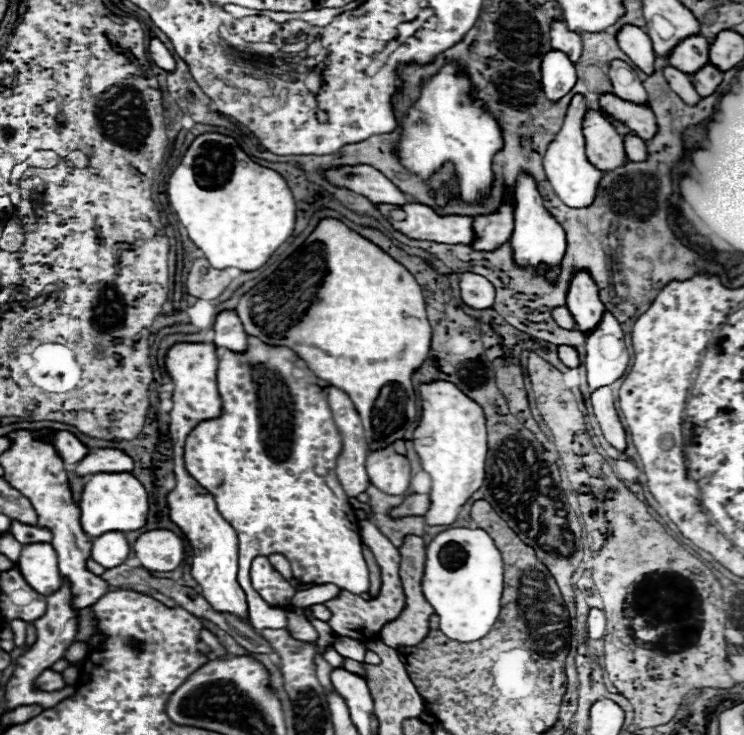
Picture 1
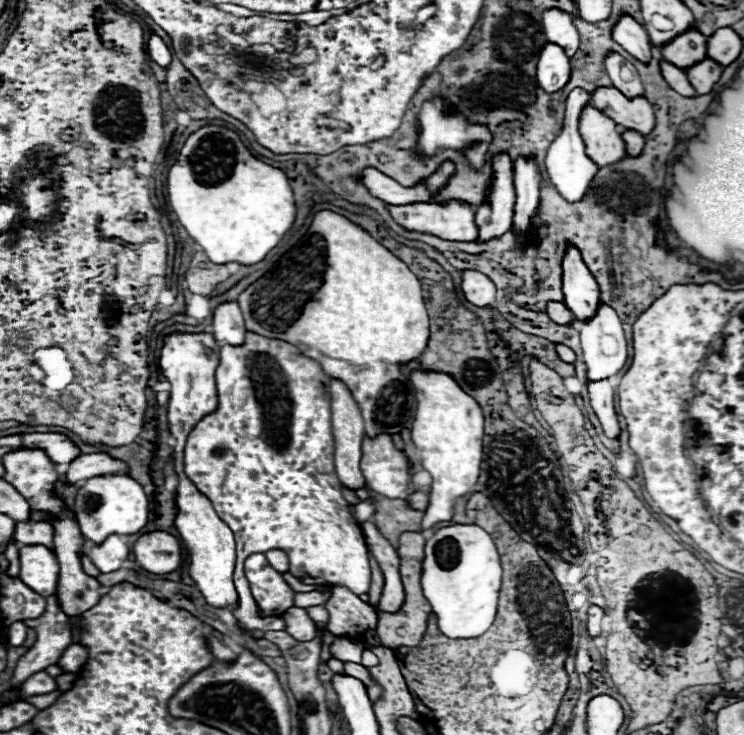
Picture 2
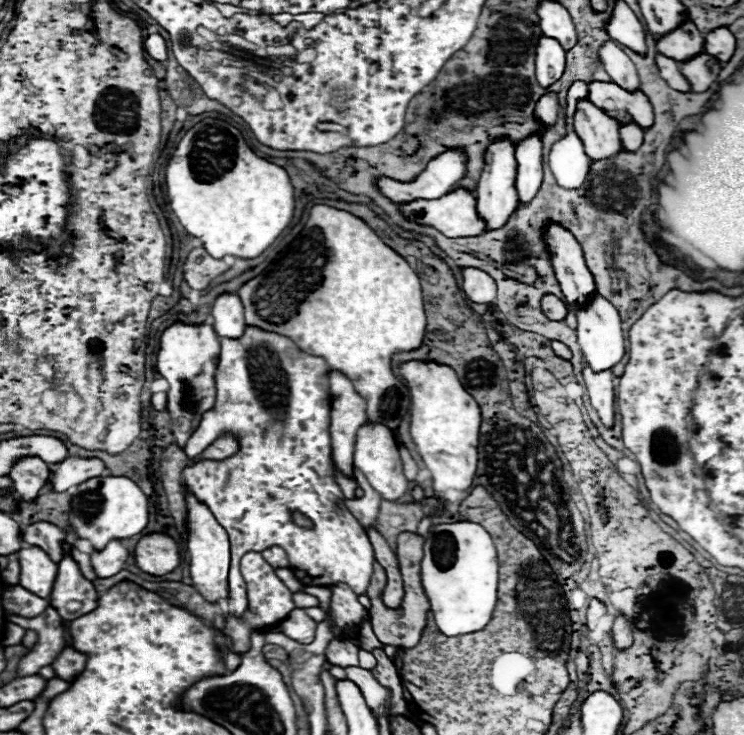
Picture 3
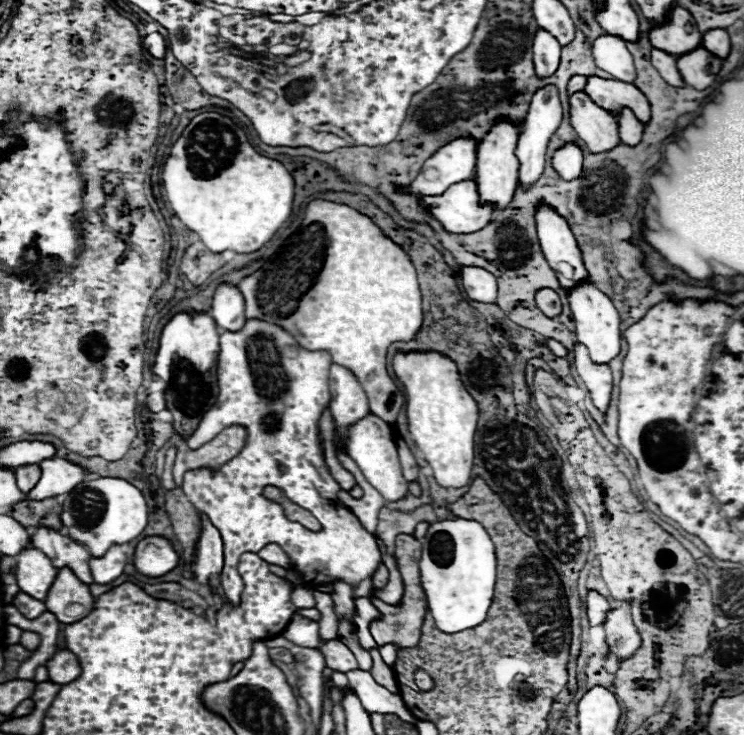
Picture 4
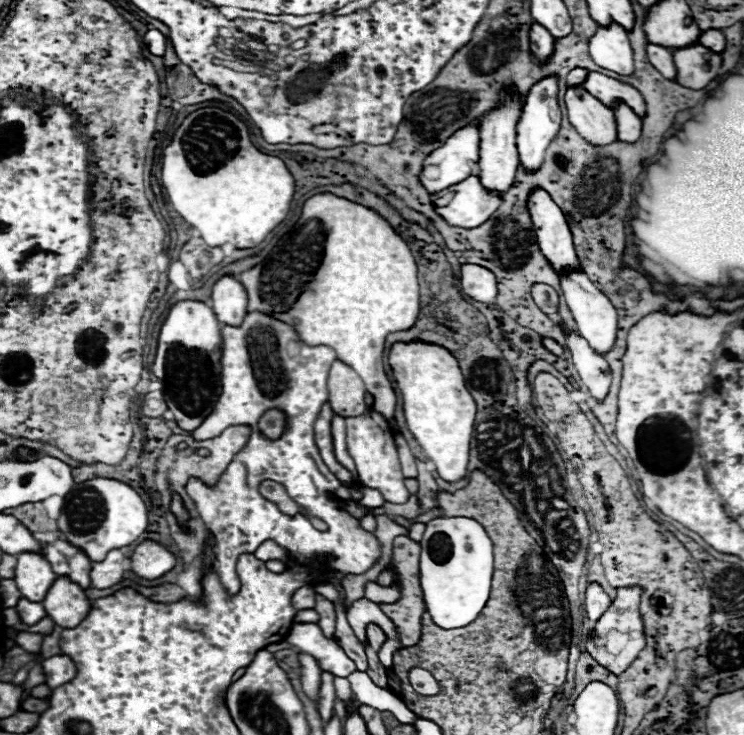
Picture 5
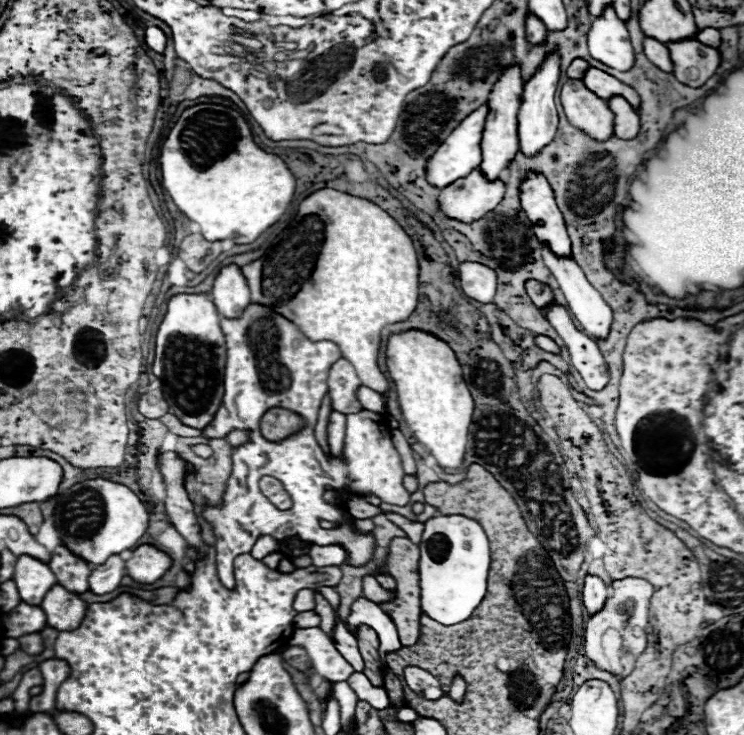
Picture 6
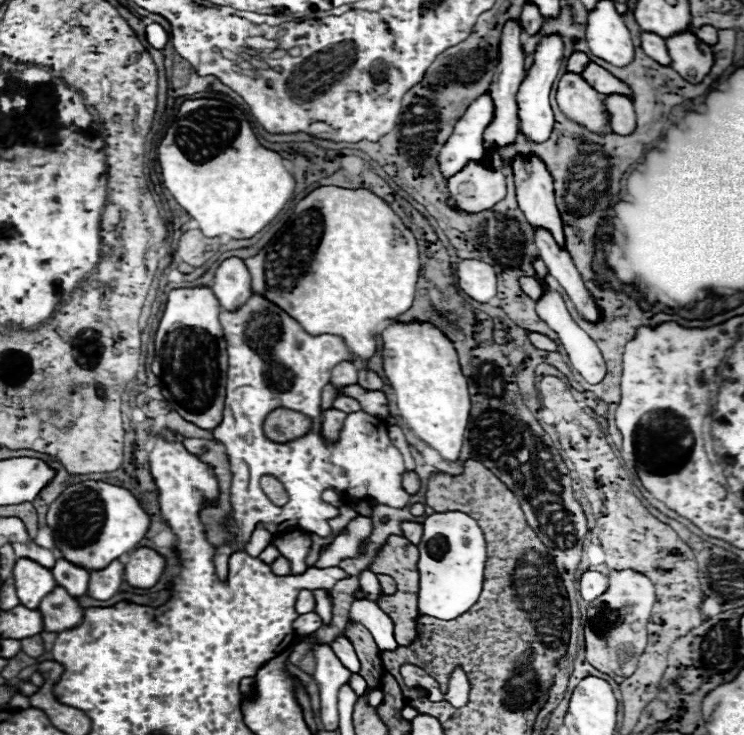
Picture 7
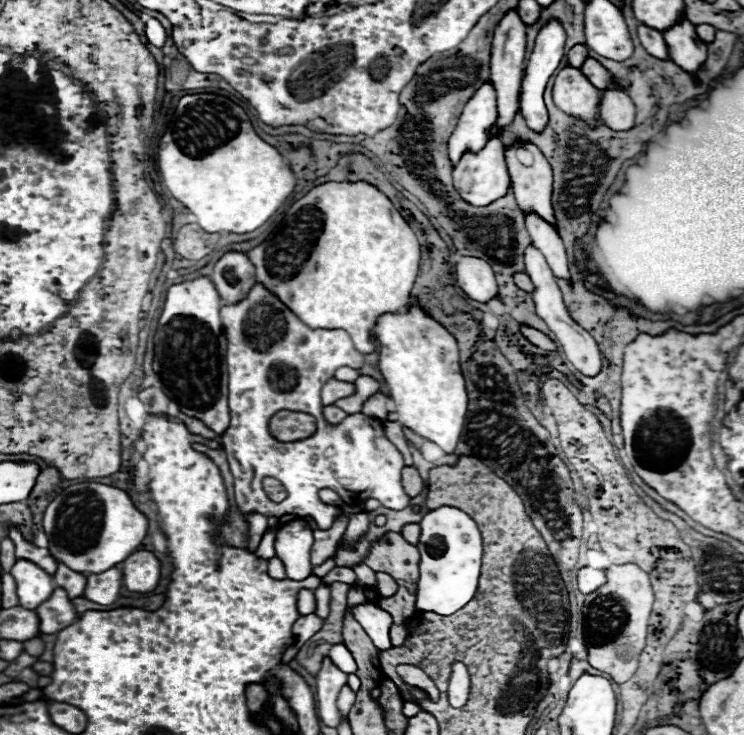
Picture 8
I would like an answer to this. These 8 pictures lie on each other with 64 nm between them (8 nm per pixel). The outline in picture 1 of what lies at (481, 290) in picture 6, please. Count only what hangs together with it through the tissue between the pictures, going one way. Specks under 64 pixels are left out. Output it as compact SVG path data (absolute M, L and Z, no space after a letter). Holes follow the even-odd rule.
M464 272L460 274L460 296L468 306L476 310L484 310L494 304L496 288L484 276Z

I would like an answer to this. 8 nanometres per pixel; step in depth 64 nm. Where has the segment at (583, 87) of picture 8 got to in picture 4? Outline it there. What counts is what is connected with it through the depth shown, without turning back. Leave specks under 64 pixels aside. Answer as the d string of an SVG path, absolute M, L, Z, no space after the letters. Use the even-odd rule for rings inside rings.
M586 92L570 96L570 124L590 152L608 152L620 144L616 116L596 106Z

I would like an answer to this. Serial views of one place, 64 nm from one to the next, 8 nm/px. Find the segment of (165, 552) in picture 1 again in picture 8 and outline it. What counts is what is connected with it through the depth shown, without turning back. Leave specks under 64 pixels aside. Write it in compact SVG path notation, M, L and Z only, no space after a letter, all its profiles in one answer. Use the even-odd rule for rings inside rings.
M140 550L130 554L122 566L122 582L130 592L152 592L160 580L160 562L148 552Z

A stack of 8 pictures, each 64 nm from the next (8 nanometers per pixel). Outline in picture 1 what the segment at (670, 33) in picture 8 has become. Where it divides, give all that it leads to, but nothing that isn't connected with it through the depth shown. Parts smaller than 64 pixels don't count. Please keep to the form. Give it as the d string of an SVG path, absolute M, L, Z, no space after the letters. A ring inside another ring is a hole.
M708 62L698 72L694 72L690 78L692 78L692 84L696 86L696 92L704 98L716 92L716 86L722 82L722 72L714 64Z

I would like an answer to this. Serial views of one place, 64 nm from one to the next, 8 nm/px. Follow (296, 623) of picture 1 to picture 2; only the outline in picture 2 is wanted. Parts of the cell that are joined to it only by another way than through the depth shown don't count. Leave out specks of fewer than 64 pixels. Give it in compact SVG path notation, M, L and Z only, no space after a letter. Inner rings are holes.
M292 606L292 610L288 610L288 614L284 614L284 622L286 622L284 630L292 638L296 638L300 642L316 638L316 622L308 618L306 610L300 610L300 608Z

